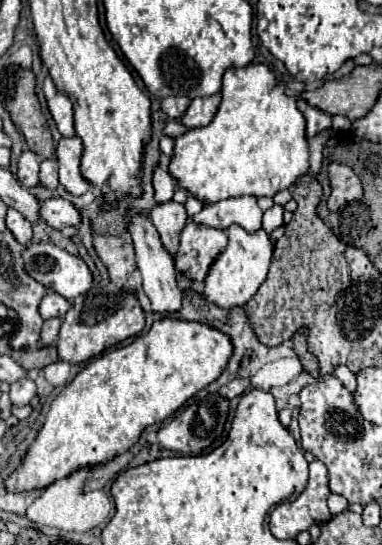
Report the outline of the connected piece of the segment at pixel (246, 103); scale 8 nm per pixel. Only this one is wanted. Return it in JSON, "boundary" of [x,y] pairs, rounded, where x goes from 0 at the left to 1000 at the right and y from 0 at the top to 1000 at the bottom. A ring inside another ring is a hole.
{"boundary":[[[654,116],[649,123],[592,130],[571,207],[550,229],[529,237],[492,237],[461,255],[440,317],[455,325],[466,347],[492,350],[539,376],[560,376],[602,361],[717,361],[728,350],[759,347],[775,328],[806,314],[806,284],[801,218],[785,207],[775,185],[743,174],[743,163],[723,156],[717,134],[696,119]]]}

